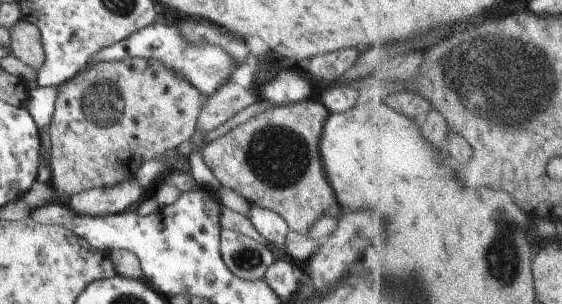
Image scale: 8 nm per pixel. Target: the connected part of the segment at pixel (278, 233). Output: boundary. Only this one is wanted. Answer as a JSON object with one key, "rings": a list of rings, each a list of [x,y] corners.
{"rings":[[[252,206],[245,216],[250,219],[254,229],[262,235],[265,243],[275,245],[280,251],[286,252],[286,235],[289,227],[282,217],[269,209],[258,209],[257,206]]]}

